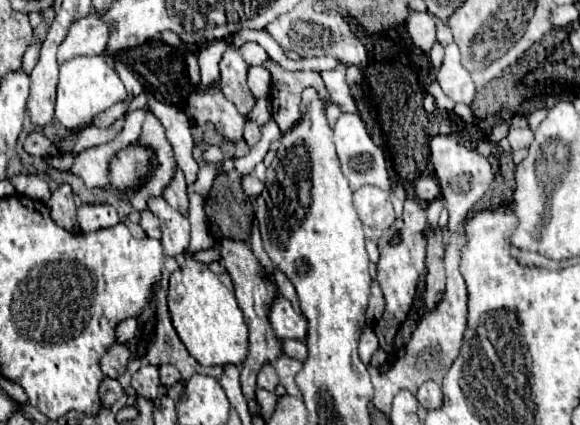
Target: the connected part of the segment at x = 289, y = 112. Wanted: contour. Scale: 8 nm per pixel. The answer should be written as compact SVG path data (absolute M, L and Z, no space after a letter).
M268 58L262 64L272 76L272 90L270 90L270 106L272 118L278 122L280 130L286 132L296 122L300 122L300 96L306 86L314 86L318 94L328 100L328 92L318 72L290 72L284 70L278 62Z

